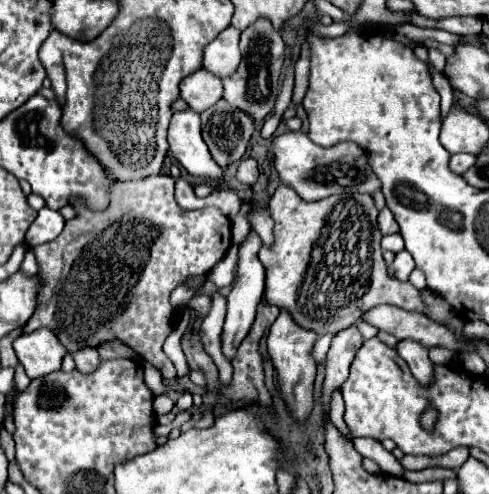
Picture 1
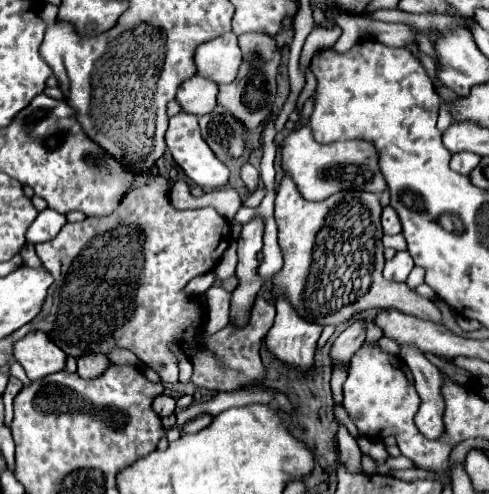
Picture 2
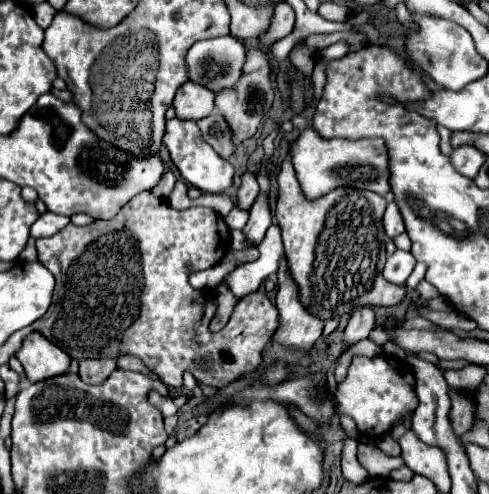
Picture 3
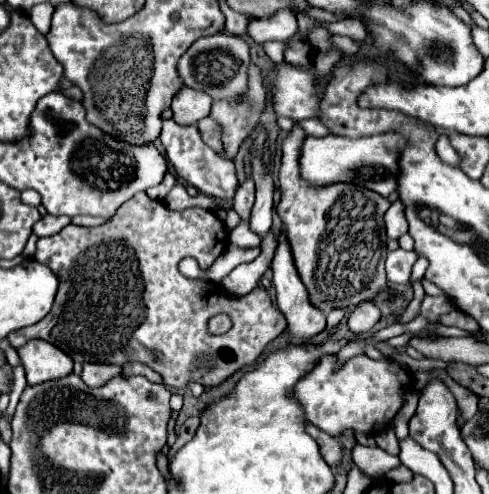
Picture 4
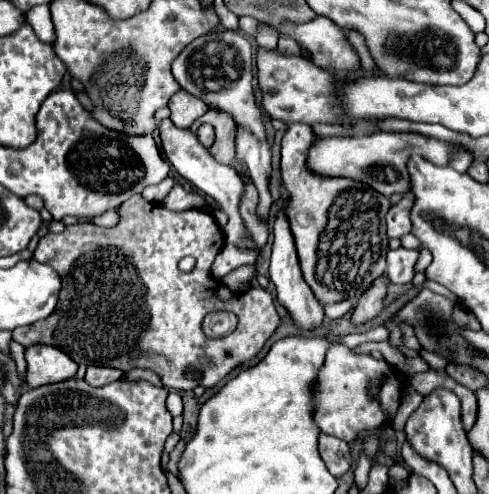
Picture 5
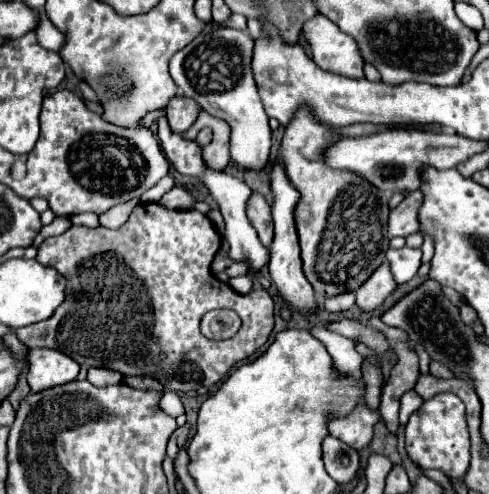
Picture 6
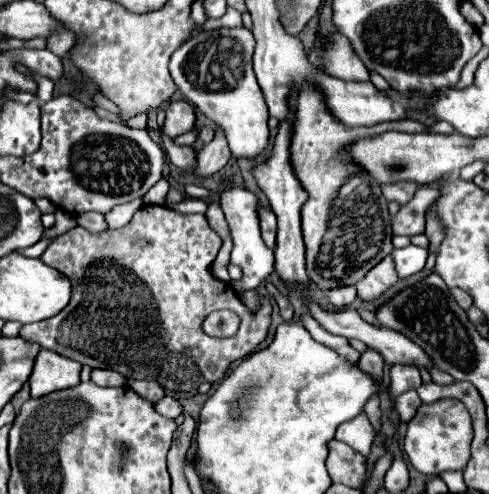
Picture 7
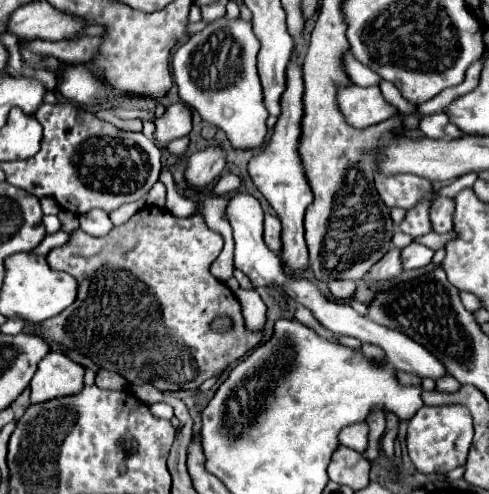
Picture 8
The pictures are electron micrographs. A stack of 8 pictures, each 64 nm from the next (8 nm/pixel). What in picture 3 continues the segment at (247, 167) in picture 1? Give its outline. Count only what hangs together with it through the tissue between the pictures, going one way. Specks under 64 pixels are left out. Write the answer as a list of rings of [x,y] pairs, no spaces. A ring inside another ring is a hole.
[[[244,172],[242,174],[242,186],[236,192],[236,204],[238,204],[238,208],[246,208],[248,210],[254,204],[256,196],[258,196],[258,180],[256,180],[256,174]]]

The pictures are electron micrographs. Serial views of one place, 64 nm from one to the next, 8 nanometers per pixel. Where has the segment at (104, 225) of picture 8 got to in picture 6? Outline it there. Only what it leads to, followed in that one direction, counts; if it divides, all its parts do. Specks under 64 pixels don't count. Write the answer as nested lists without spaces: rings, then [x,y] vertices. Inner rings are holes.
[[[92,212],[76,214],[76,216],[70,216],[70,222],[72,222],[72,224],[82,224],[82,226],[92,226],[92,228],[96,228],[96,226],[98,226],[98,216],[92,214]]]

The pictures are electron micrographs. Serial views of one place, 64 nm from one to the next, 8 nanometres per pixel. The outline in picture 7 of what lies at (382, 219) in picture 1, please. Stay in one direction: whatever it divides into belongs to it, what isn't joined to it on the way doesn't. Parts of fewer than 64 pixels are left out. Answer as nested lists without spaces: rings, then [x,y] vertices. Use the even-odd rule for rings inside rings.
[[[420,186],[416,190],[416,196],[408,204],[404,204],[396,216],[392,216],[392,232],[404,236],[422,234],[426,222],[426,210],[438,198],[436,194],[438,194],[436,187]]]

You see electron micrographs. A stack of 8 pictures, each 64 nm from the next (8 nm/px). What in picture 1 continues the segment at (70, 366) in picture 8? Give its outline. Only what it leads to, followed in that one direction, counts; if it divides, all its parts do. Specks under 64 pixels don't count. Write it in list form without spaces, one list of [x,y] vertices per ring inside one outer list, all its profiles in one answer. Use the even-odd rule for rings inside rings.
[[[50,328],[22,334],[14,340],[14,350],[30,378],[40,378],[60,370],[66,354],[66,348],[60,344],[60,340],[56,340],[56,334]]]

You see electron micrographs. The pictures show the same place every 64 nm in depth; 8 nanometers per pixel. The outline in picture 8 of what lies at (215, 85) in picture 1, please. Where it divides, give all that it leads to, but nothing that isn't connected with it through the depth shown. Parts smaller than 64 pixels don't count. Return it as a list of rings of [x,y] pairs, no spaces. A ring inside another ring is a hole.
[[[184,102],[168,106],[164,116],[156,120],[156,138],[162,144],[182,138],[190,134],[190,130],[192,130],[192,112]]]

